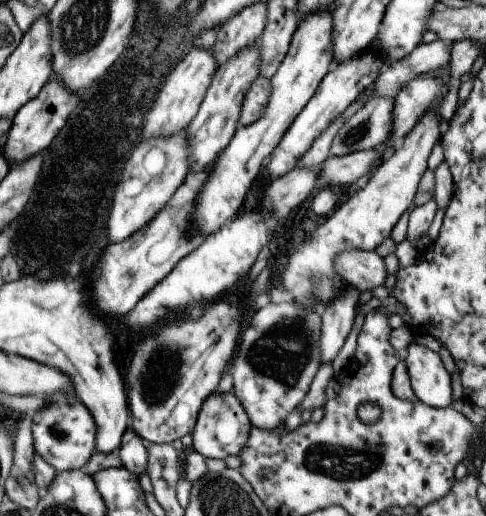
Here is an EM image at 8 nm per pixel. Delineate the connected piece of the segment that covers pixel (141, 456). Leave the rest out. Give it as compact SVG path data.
M131 428L123 432L122 438L123 440L115 450L115 453L122 462L122 467L131 474L138 476L146 469L145 440Z

